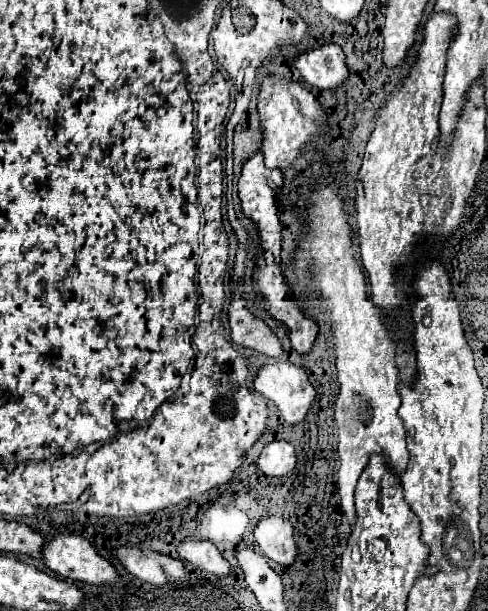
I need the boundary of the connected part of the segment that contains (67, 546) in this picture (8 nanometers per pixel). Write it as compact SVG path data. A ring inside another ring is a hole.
M54 535L44 547L44 563L72 581L106 585L120 579L116 567L80 535Z

